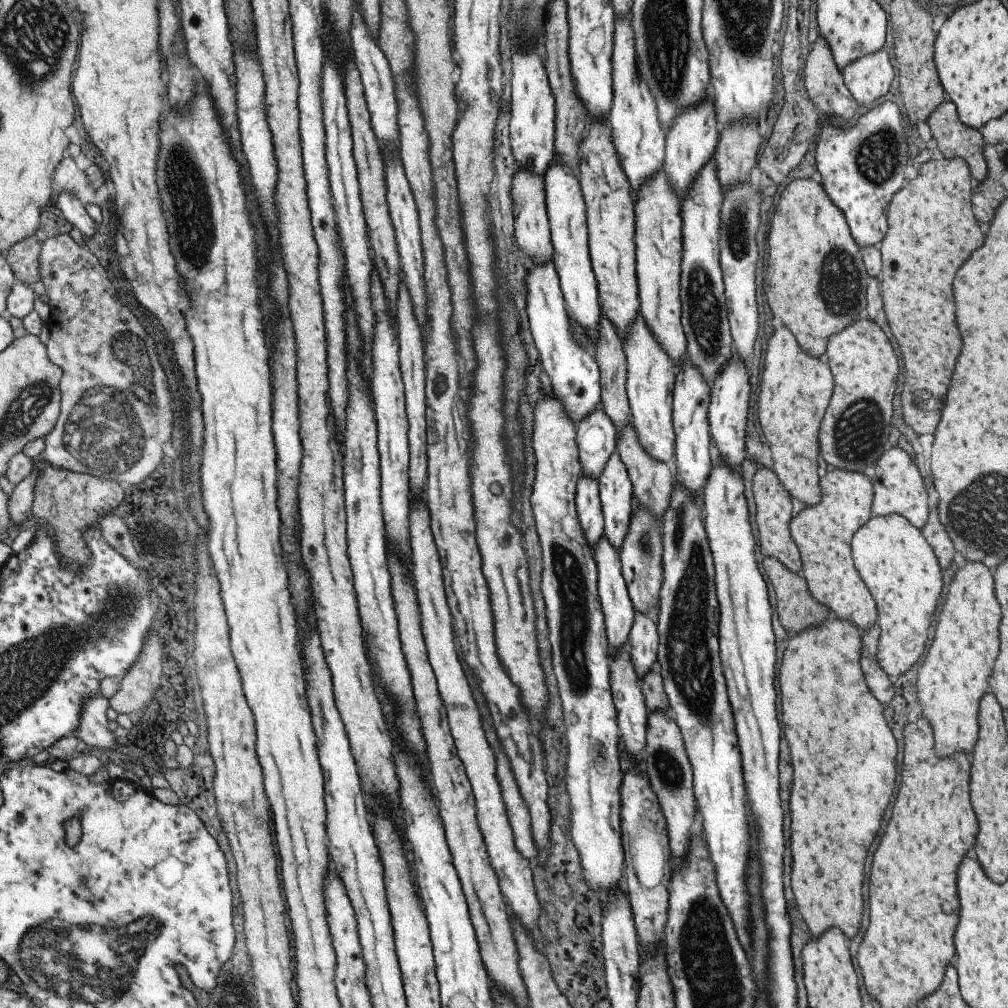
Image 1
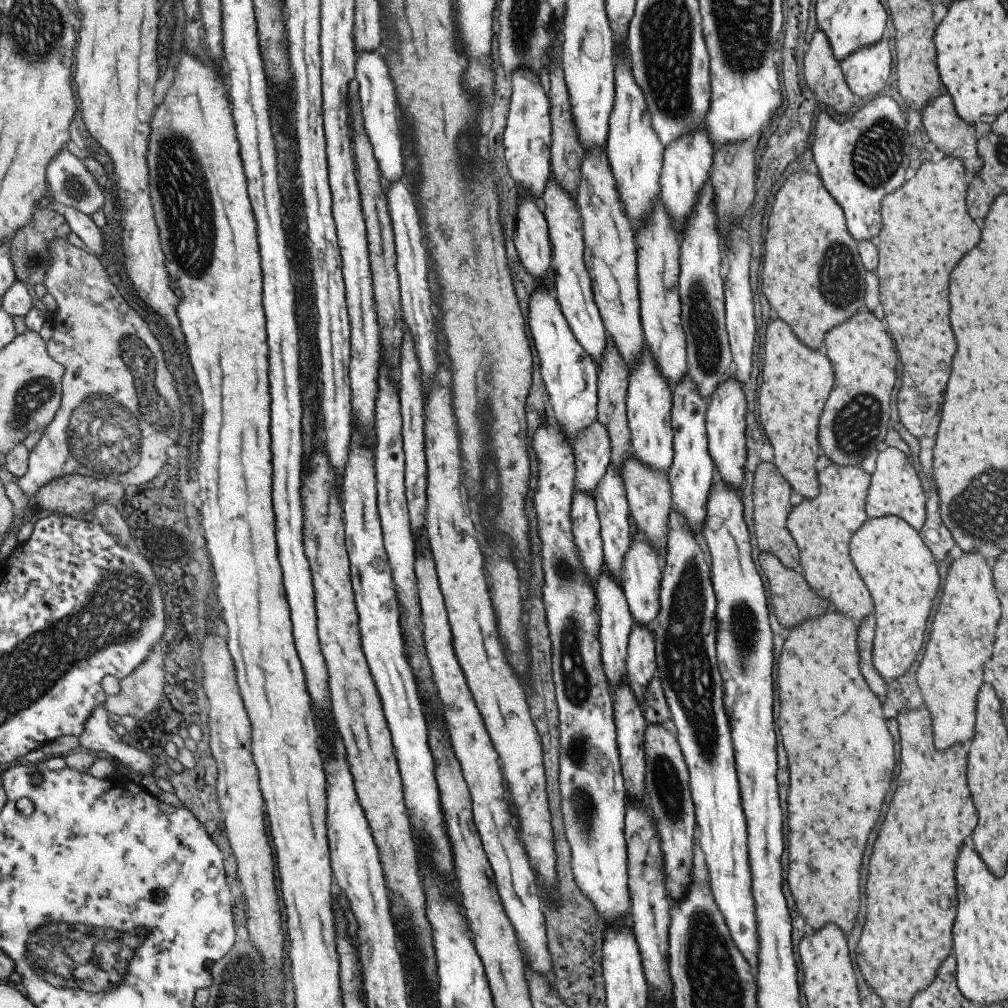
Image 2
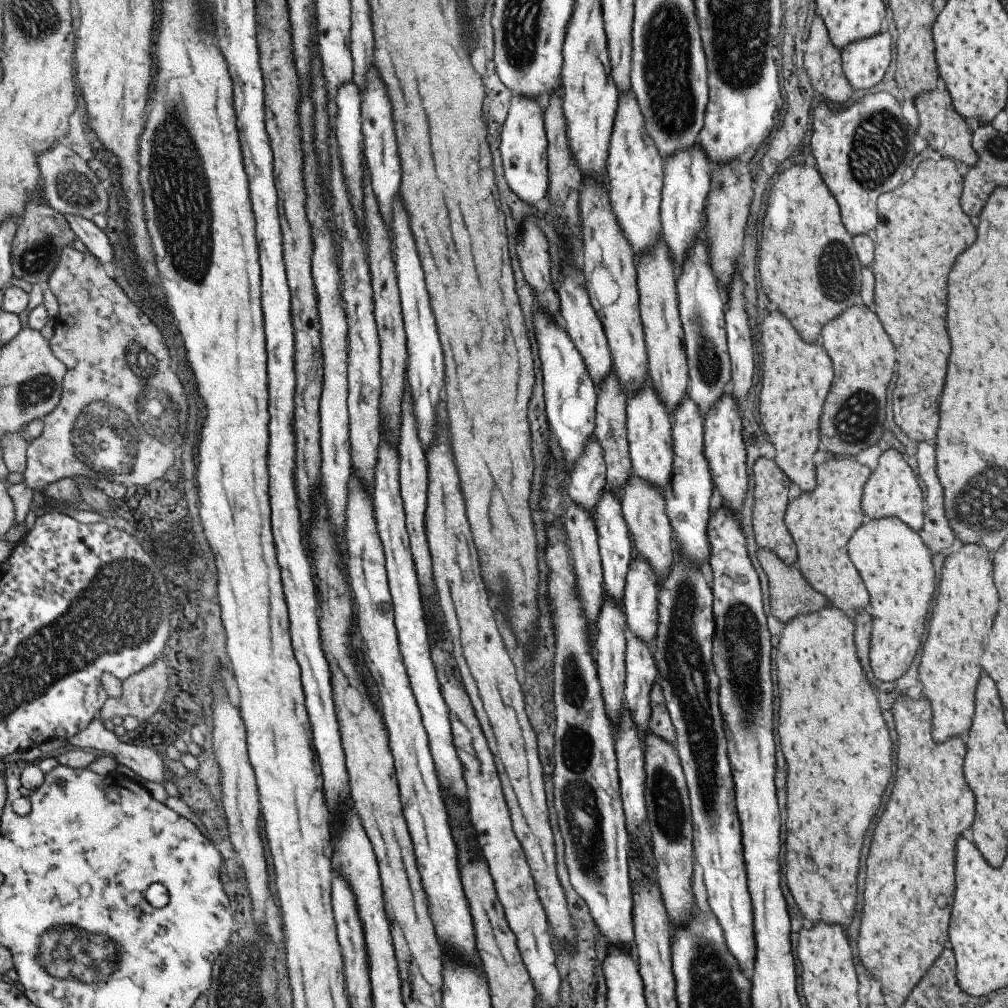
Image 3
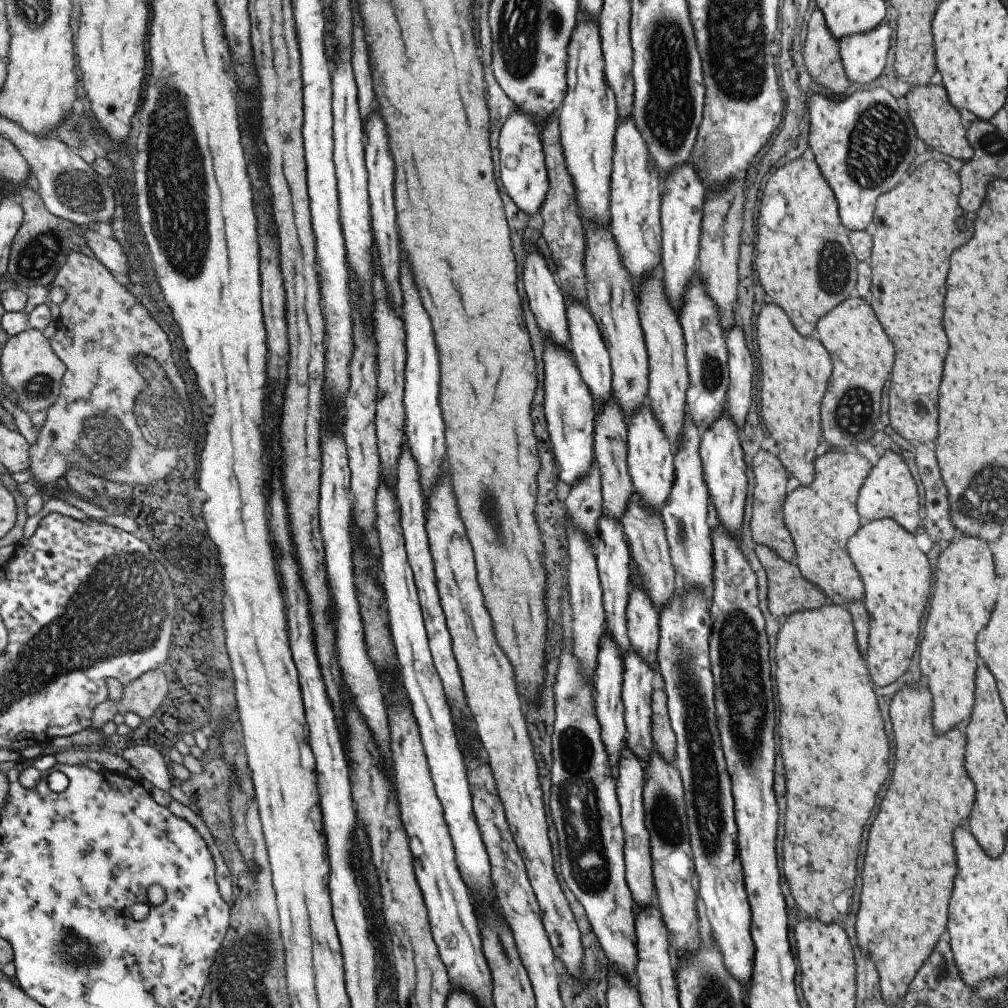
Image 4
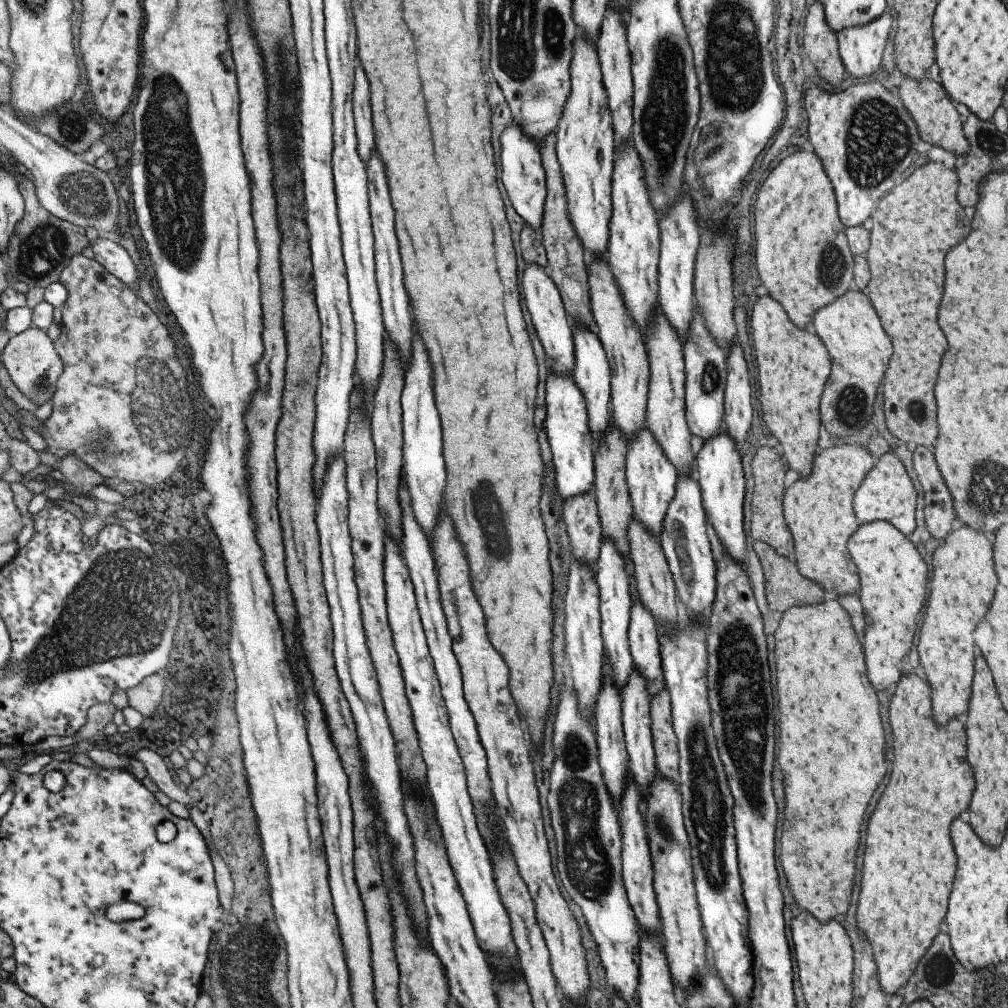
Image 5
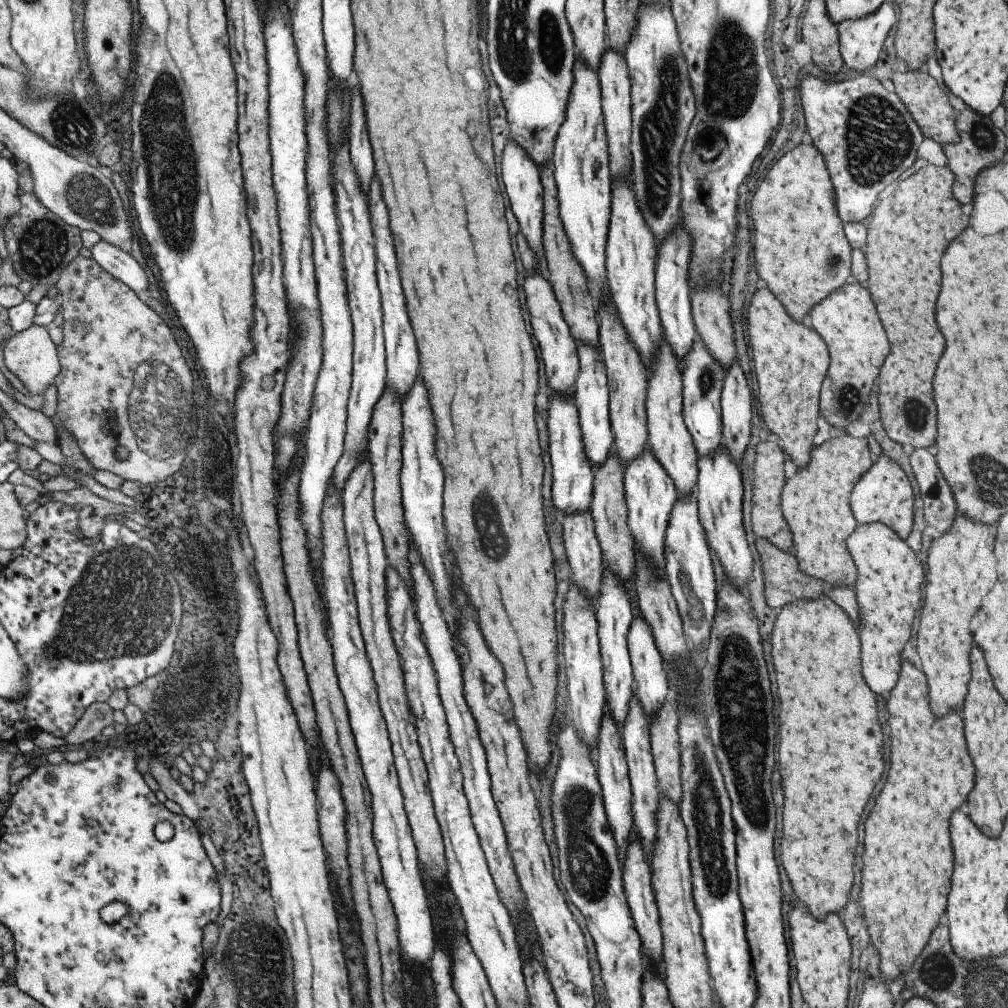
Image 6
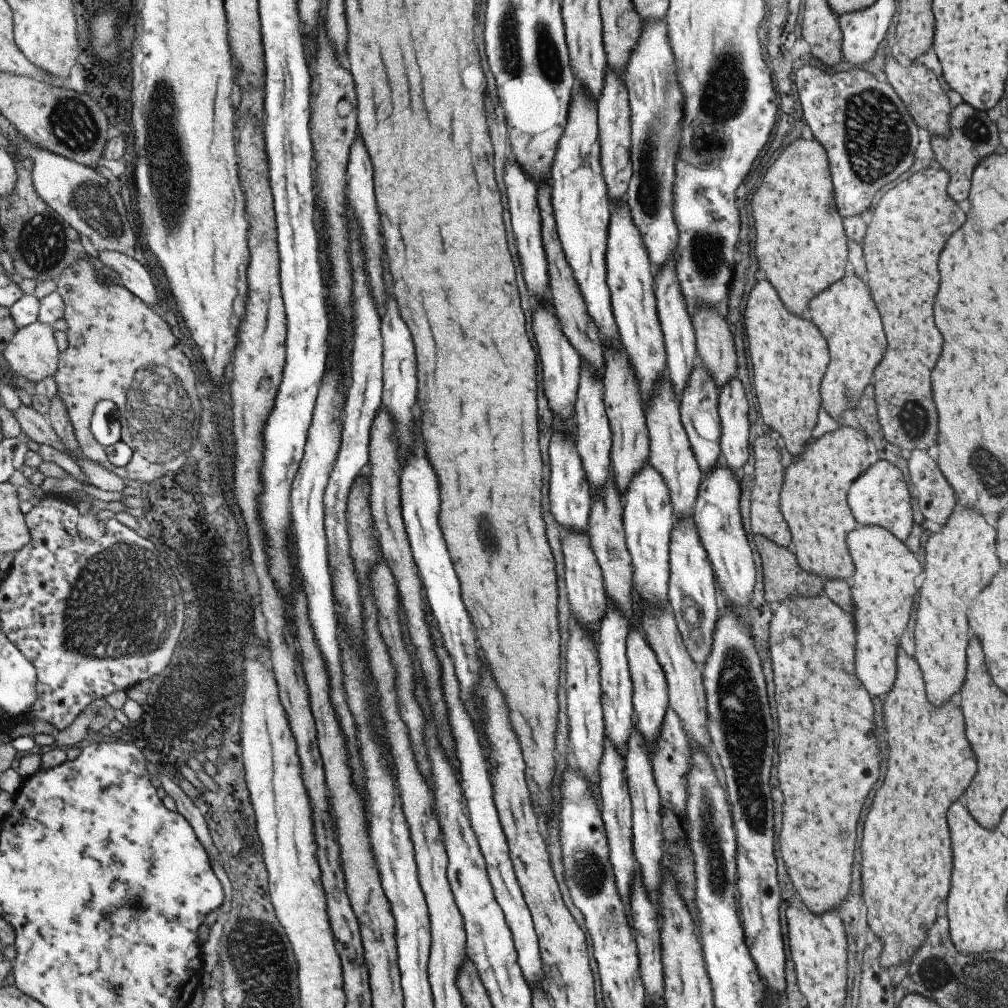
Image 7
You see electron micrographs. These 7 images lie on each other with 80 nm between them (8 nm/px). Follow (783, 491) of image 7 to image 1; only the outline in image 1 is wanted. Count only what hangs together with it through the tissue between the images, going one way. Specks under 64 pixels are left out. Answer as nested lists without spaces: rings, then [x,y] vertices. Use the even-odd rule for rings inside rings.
[[[841,469],[828,470],[819,479],[820,501],[814,507],[804,507],[789,523],[789,532],[800,554],[802,562],[801,577],[806,580],[810,595],[828,610],[835,613],[837,619],[853,623],[864,632],[876,622],[876,604],[871,593],[855,570],[850,553],[850,540],[853,533],[871,517],[872,484],[863,474]]]

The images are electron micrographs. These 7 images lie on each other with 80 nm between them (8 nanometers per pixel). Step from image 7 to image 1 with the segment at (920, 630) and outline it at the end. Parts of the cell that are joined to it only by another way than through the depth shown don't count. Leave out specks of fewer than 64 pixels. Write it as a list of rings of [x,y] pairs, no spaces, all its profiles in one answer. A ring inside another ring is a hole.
[[[965,561],[965,565],[963,568],[958,568],[947,588],[947,596],[937,618],[933,641],[929,642],[929,650],[925,657],[922,657],[923,662],[917,670],[915,681],[915,696],[920,706],[920,714],[929,723],[931,740],[935,746],[935,754],[939,758],[951,756],[955,752],[971,752],[975,746],[977,706],[979,706],[979,698],[987,690],[987,680],[991,676],[991,668],[997,658],[999,618],[1001,618],[1001,610],[993,596],[993,580],[989,570],[983,564],[971,564]]]

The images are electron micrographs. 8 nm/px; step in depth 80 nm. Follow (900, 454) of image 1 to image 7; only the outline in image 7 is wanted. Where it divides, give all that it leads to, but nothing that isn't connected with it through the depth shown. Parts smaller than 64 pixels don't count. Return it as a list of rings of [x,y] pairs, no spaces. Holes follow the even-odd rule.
[[[878,459],[873,465],[869,465],[869,468],[851,483],[846,501],[857,525],[880,526],[901,542],[907,538],[912,523],[909,490],[901,471],[894,464]]]

